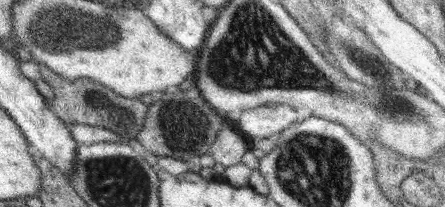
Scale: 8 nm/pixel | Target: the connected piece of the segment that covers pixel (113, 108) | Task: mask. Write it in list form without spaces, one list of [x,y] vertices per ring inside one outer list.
[[[38,63],[38,68],[42,74],[42,80],[48,82],[54,90],[54,99],[50,102],[51,107],[65,123],[106,128],[120,135],[122,139],[130,140],[130,142],[136,140],[148,112],[148,106],[142,100],[120,96],[90,79],[66,80],[40,63]]]

